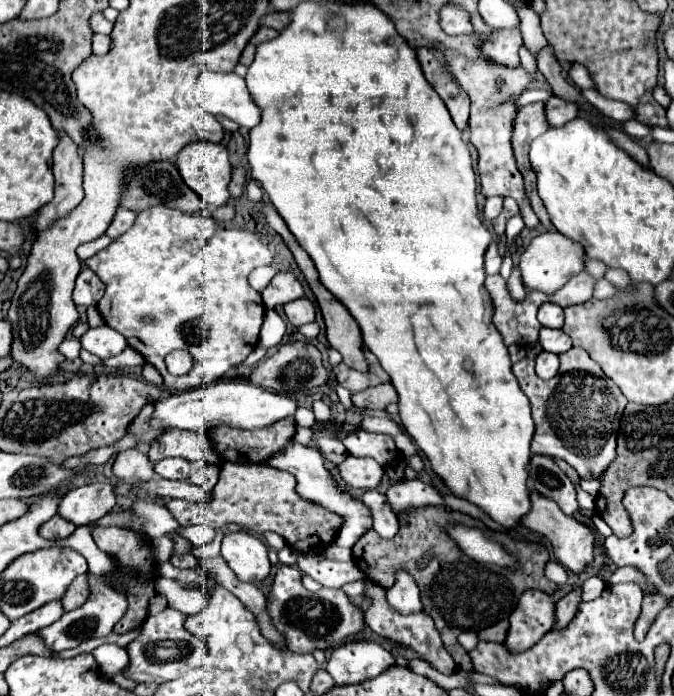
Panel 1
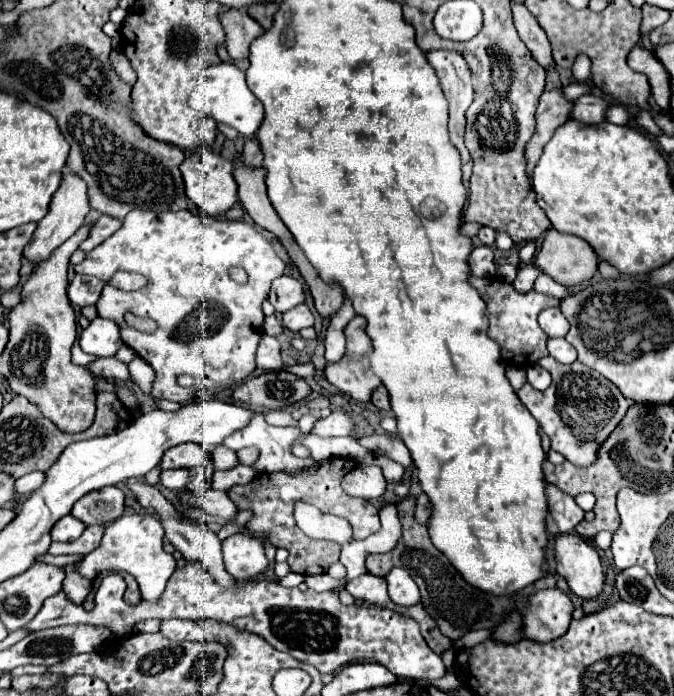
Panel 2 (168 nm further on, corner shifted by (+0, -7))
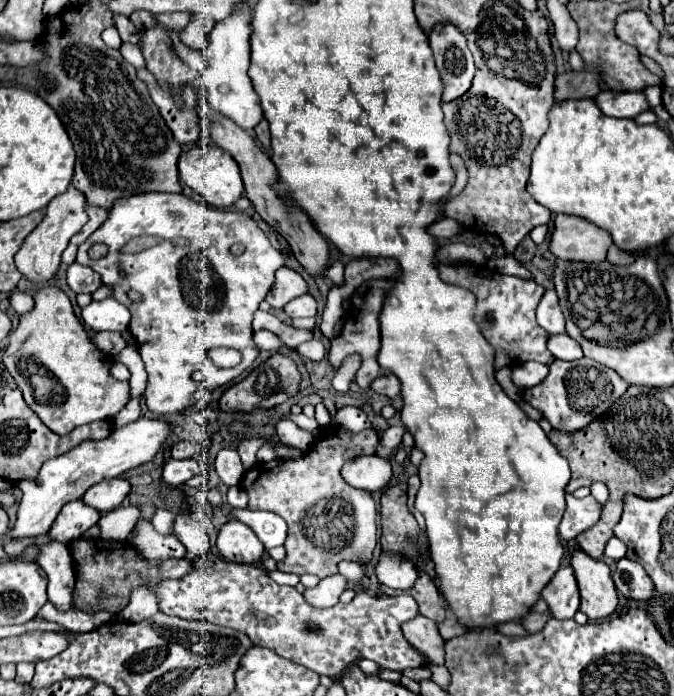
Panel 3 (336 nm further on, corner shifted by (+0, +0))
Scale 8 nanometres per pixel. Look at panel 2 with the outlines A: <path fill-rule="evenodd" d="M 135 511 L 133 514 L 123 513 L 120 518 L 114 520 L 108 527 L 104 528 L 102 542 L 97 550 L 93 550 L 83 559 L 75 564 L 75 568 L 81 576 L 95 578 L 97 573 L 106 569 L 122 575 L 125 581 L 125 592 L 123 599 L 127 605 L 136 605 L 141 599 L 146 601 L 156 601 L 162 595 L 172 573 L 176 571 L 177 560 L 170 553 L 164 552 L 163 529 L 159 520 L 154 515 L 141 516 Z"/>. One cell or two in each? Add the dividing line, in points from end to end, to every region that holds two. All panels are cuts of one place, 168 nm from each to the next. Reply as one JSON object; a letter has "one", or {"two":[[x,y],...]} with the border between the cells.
{"A":{"two":[[119,573],[125,570],[133,577],[137,583],[141,598]]}}

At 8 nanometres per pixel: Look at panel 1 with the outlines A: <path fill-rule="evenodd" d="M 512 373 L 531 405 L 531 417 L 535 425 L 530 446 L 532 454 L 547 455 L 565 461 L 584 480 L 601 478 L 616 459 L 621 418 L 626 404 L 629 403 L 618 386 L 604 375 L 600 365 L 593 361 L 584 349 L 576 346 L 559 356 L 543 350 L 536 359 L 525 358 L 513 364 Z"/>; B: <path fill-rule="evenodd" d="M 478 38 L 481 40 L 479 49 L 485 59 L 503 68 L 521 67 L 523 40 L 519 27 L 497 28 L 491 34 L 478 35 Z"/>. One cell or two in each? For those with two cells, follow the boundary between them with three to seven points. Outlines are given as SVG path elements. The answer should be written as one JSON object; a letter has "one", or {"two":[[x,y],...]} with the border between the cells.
{"A":{"two":[[559,356],[557,372],[547,379],[542,378],[535,372],[535,359]]},"B":"one"}

